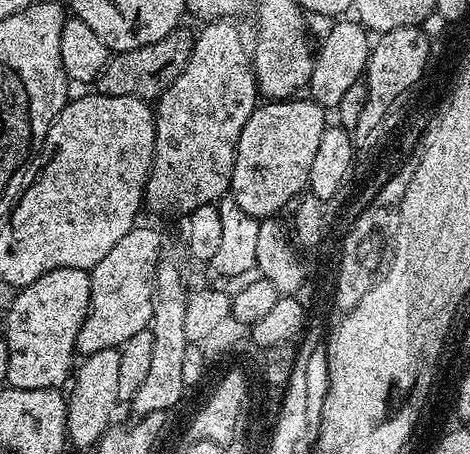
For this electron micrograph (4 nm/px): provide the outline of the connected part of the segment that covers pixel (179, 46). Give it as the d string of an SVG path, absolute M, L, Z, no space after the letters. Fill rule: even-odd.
M179 28L168 32L164 40L156 40L156 44L144 44L135 50L117 51L111 57L110 63L102 69L96 83L97 93L157 100L174 83L176 76L184 72L194 51L194 39L193 33L189 34L185 28Z

